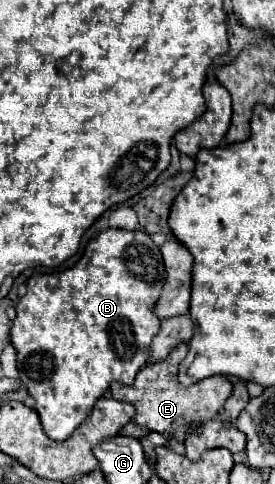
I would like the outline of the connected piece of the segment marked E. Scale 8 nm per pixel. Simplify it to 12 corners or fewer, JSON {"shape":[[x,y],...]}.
{"shape":[[180,344],[110,396],[136,408],[134,422],[184,442],[214,420],[232,384],[210,376],[178,382]]}

